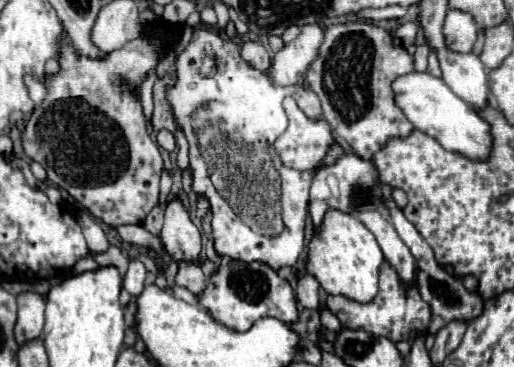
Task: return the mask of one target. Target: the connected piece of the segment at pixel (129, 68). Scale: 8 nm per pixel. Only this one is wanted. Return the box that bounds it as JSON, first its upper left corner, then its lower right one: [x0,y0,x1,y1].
[22,20,180,228]

